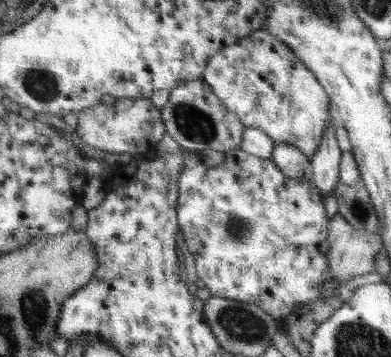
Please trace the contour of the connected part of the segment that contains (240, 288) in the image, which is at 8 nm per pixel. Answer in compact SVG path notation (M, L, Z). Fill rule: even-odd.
M234 148L225 152L225 159L220 166L206 168L201 163L196 162L194 154L184 149L184 168L180 173L178 181L179 196L177 199L177 225L183 233L186 249L194 255L196 273L198 278L204 282L204 288L210 290L211 297L220 297L242 302L250 302L262 308L274 319L286 317L296 307L314 302L320 297L321 284L329 280L328 257L320 251L320 243L327 239L329 221L326 217L323 197L320 196L318 189L311 183L310 177L302 180L290 180L286 178L279 168L273 163L272 159L259 159L252 155L244 154L241 149Z

